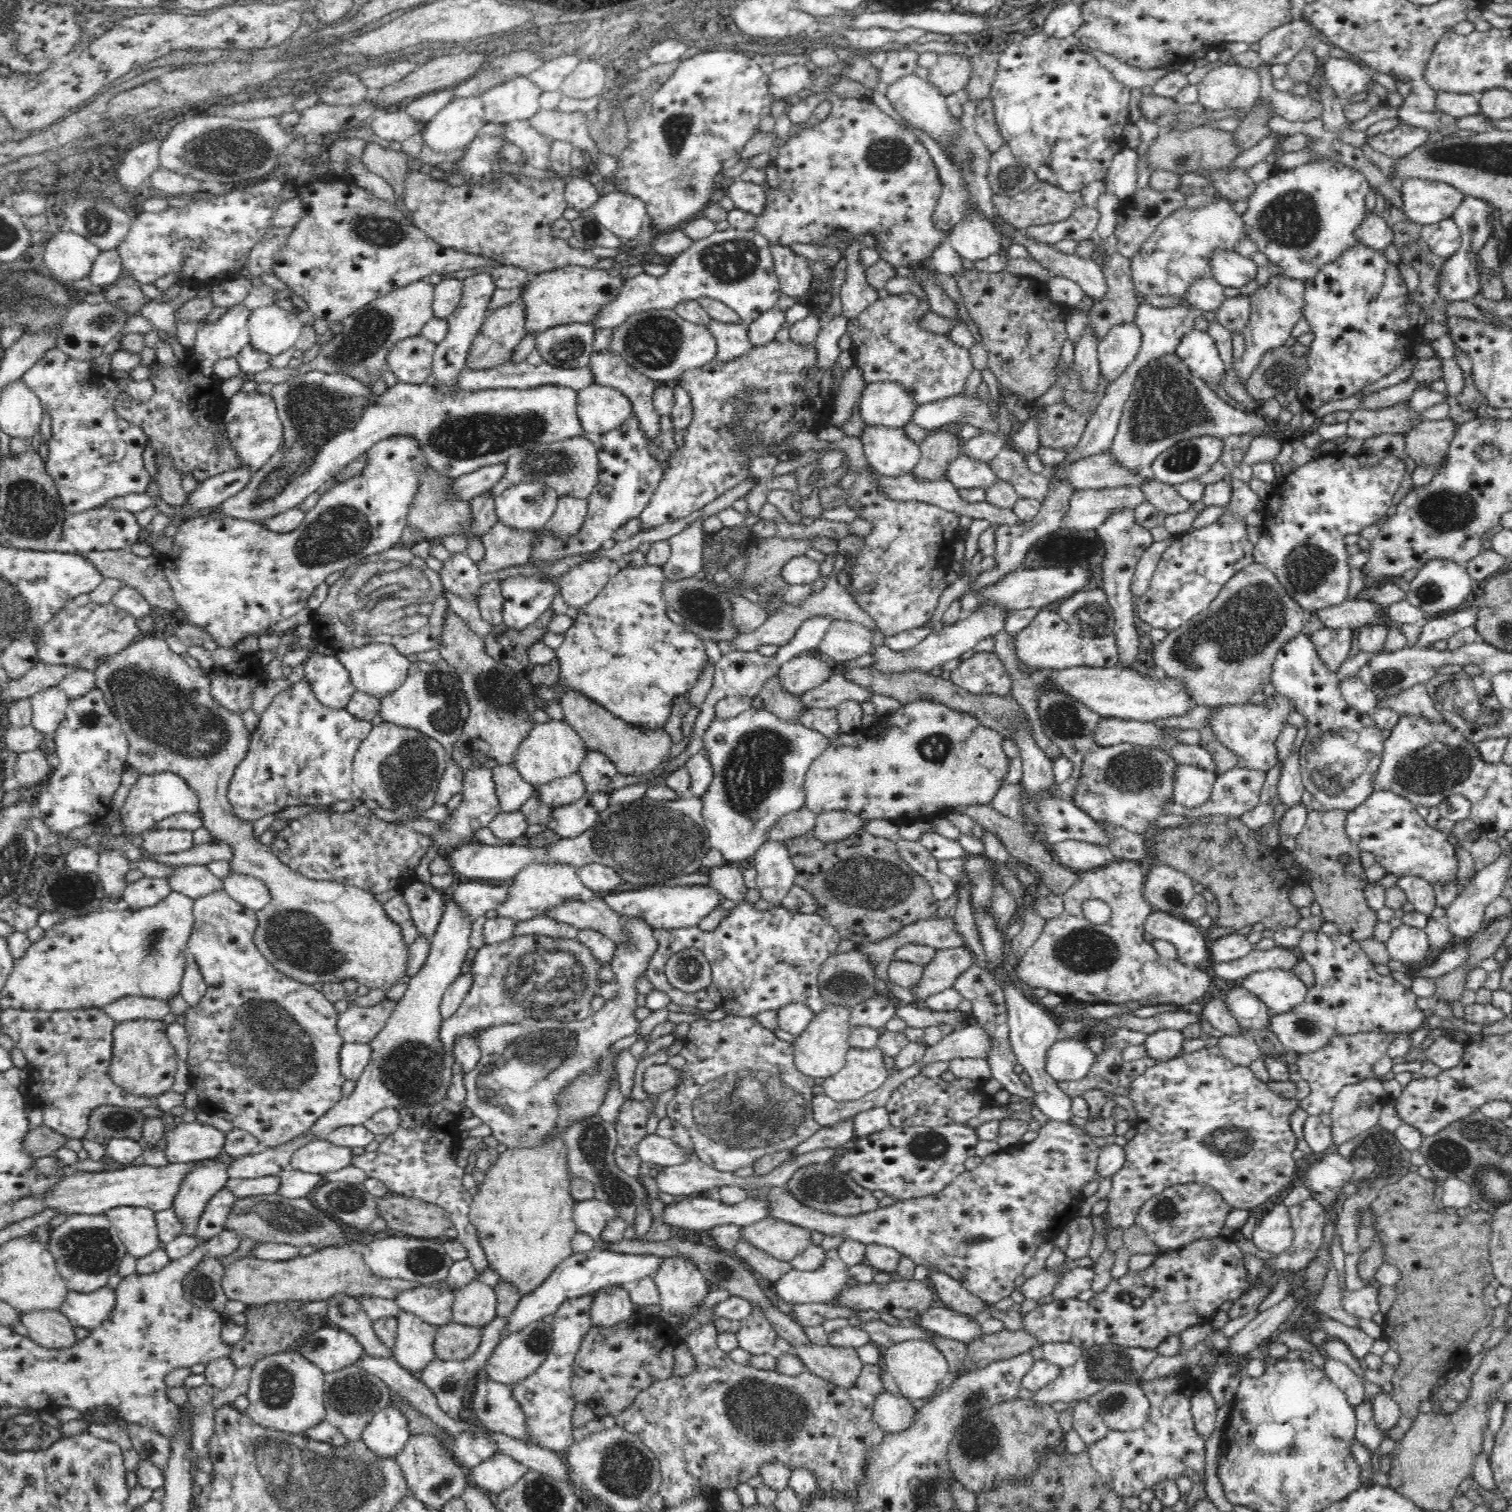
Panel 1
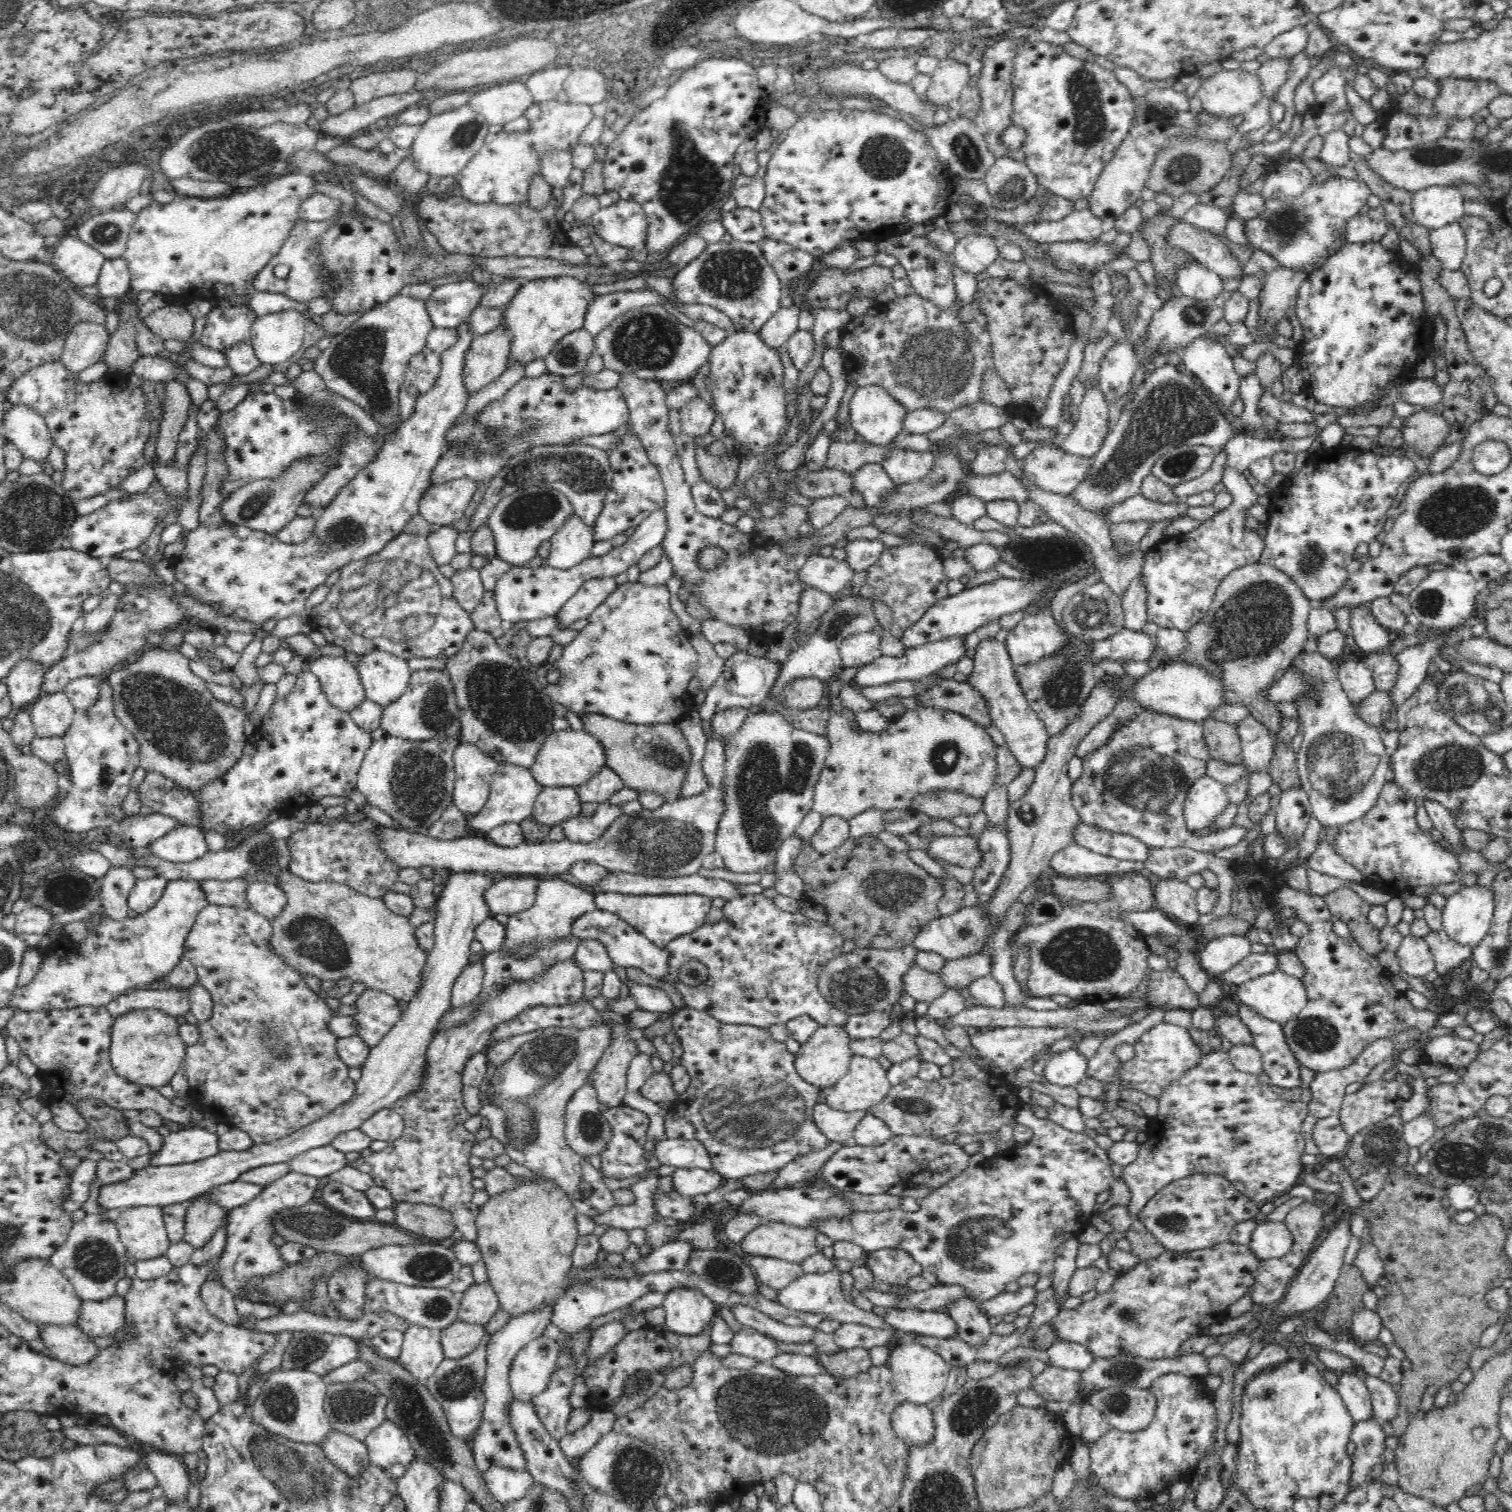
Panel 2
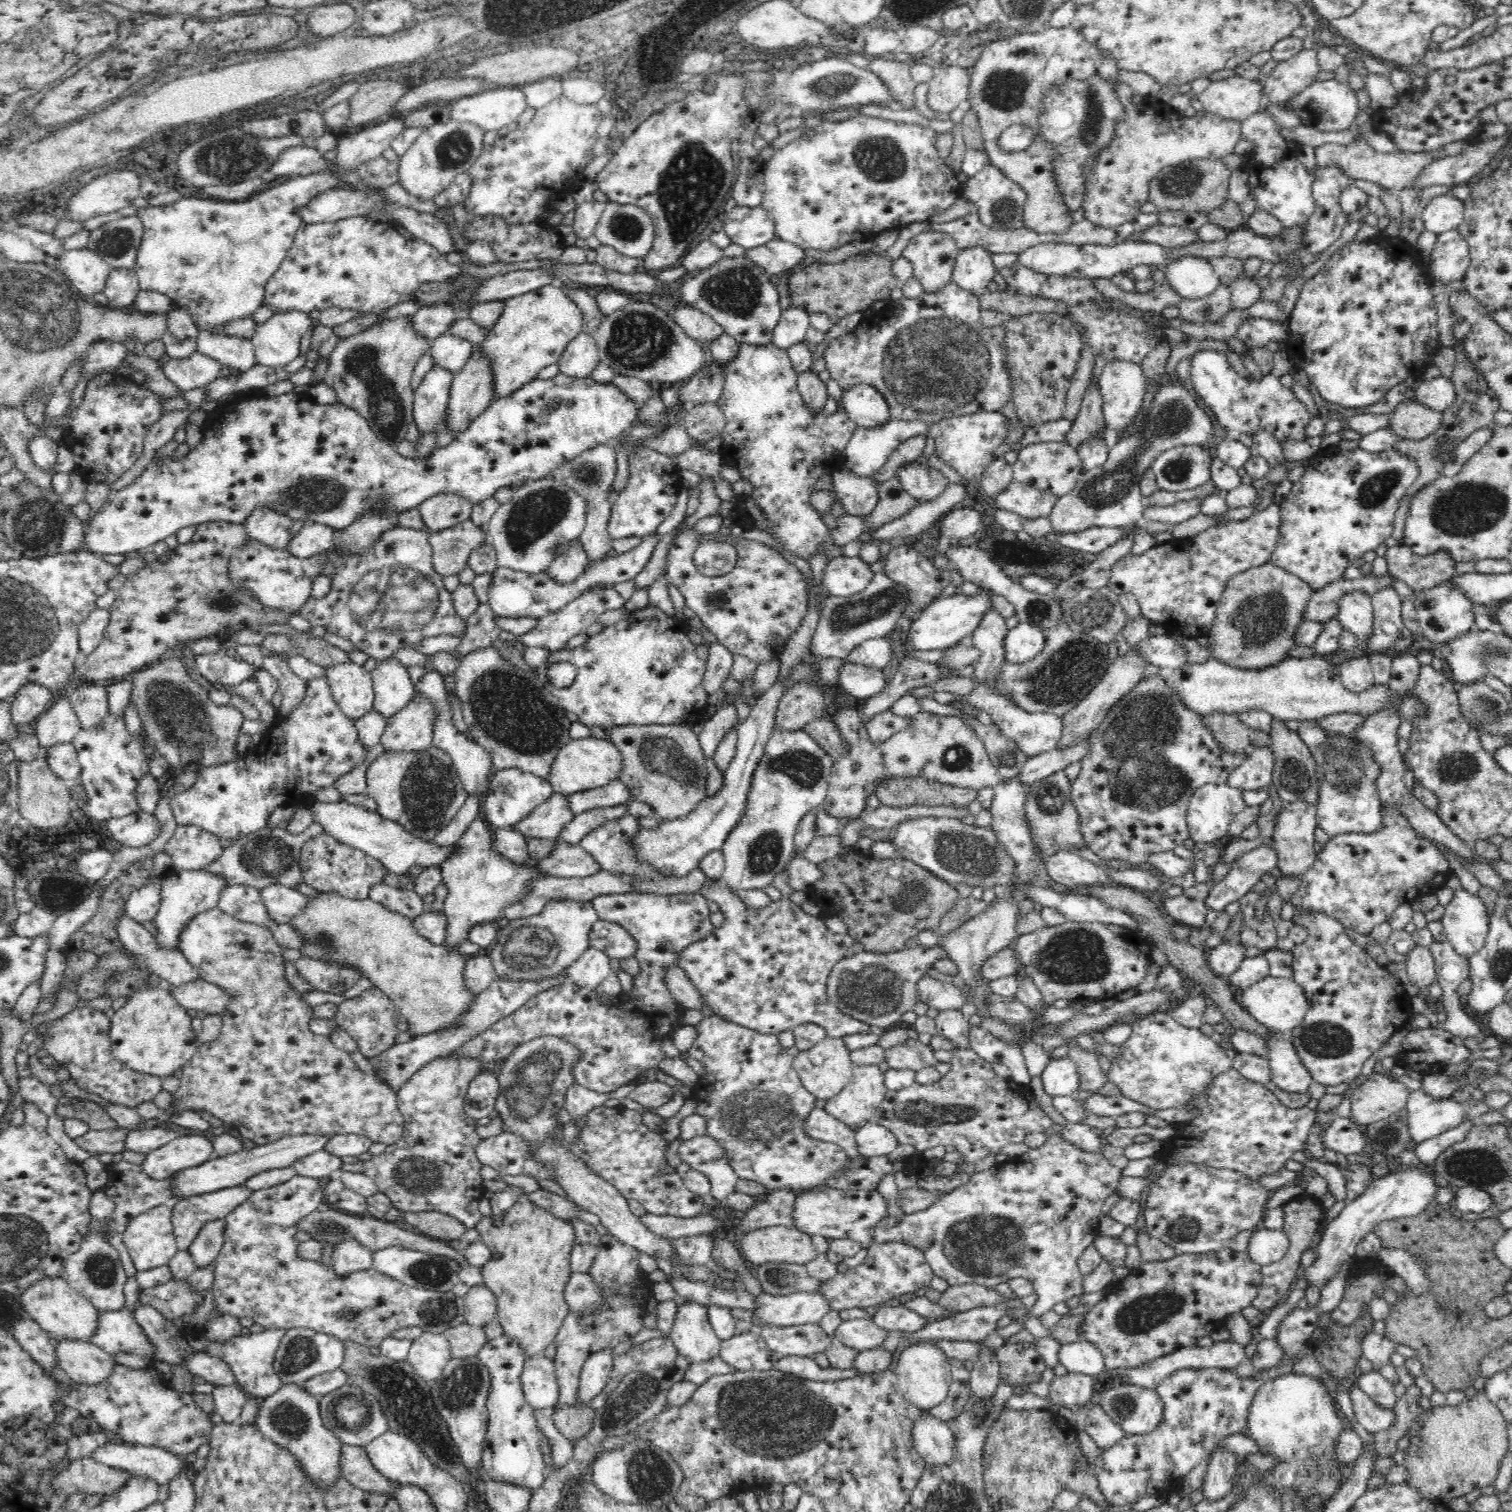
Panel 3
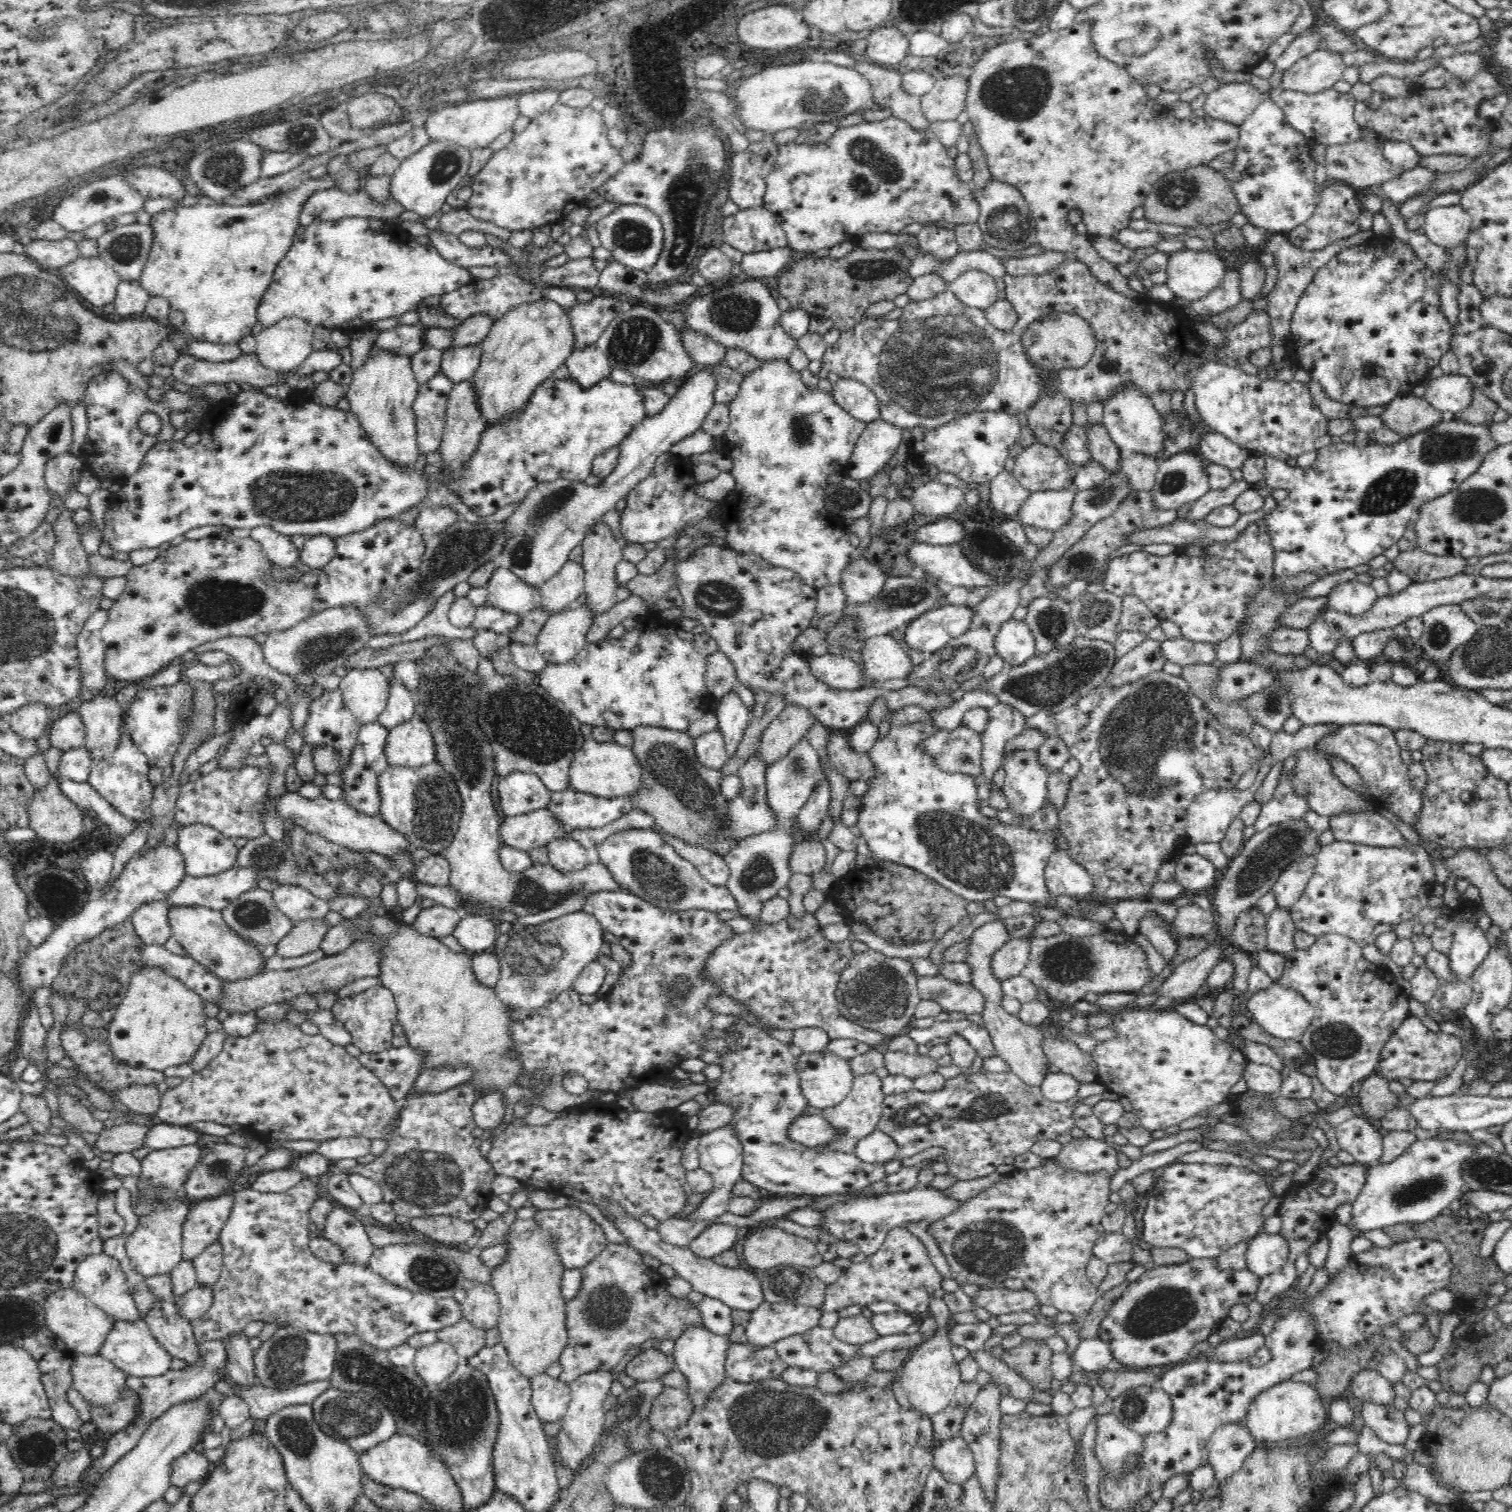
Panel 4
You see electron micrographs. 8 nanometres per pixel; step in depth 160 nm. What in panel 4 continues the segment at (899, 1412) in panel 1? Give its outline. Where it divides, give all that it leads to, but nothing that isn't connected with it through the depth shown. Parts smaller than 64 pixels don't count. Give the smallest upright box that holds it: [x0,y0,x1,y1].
[932,1436,976,1484]

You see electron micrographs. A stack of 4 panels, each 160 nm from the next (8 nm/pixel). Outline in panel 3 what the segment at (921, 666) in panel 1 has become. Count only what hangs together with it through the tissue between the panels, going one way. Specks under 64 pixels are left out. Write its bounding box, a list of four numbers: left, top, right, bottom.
[839,660,886,699]

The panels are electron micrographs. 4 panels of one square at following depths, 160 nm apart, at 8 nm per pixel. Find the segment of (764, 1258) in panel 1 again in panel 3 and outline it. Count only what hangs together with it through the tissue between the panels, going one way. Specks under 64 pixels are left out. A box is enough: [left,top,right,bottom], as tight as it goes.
[756,1262,822,1296]

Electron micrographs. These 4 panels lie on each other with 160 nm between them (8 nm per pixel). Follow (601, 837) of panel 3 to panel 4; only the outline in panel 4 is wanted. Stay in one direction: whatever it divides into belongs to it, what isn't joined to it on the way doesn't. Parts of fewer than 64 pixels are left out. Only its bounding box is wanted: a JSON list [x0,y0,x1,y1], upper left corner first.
[596,829,885,1047]

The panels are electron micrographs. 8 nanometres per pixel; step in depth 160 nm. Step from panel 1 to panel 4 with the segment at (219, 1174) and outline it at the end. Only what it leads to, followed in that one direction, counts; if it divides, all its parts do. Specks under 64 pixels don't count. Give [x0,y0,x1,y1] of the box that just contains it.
[193,1240,223,1288]

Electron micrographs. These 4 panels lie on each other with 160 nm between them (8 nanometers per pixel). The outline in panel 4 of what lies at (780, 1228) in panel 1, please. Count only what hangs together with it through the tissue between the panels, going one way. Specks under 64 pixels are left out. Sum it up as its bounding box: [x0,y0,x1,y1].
[743,1223,822,1270]

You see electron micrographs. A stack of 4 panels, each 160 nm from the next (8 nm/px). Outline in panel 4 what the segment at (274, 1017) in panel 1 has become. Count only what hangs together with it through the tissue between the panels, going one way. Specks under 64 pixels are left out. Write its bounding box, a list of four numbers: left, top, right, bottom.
[154,905,401,1143]

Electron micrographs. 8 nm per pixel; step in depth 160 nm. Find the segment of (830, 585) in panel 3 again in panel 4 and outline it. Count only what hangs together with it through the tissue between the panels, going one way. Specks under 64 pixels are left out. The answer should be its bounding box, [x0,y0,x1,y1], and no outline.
[840,556,889,605]

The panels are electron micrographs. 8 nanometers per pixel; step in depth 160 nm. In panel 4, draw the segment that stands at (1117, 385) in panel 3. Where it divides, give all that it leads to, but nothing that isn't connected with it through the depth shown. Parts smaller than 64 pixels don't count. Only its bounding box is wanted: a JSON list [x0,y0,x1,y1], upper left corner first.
[1103,384,1167,456]

